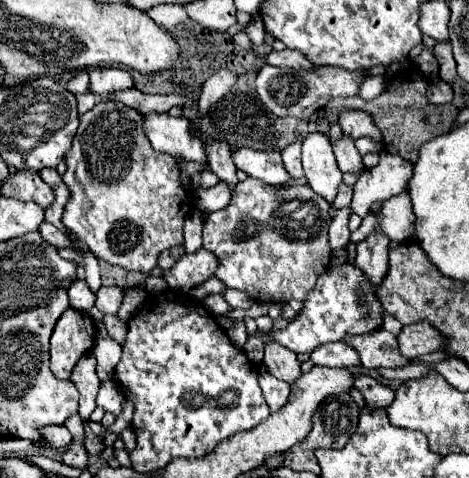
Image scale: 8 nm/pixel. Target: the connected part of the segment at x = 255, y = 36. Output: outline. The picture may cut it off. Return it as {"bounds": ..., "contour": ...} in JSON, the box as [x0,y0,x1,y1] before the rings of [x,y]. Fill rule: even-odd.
{"bounds":[245,16,265,46],"contour":[[[253,16],[251,22],[245,26],[245,34],[249,36],[249,40],[255,44],[255,46],[261,46],[263,40],[265,40],[265,28],[263,28],[263,20],[261,16]]]}

